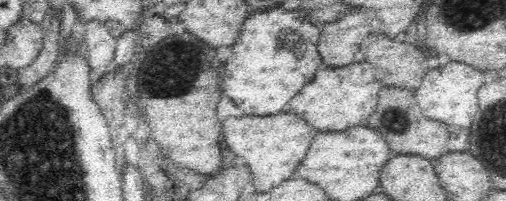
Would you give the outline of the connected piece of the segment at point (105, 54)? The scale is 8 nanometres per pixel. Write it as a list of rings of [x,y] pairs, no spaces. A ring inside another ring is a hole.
[[[96,19],[84,24],[86,30],[82,35],[87,50],[87,62],[94,74],[104,76],[114,70],[111,66],[115,57],[116,38],[108,32],[109,25]]]

